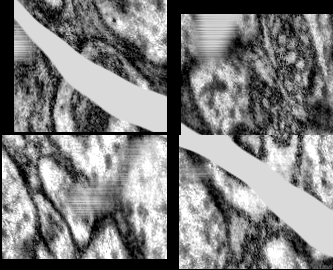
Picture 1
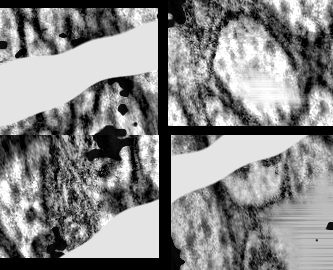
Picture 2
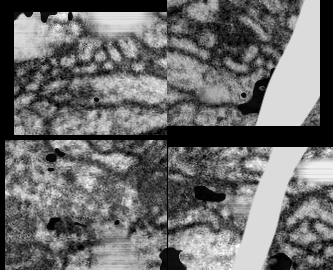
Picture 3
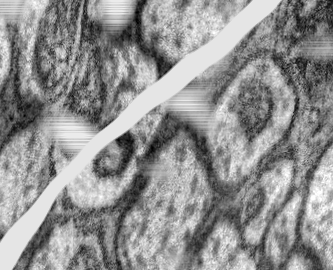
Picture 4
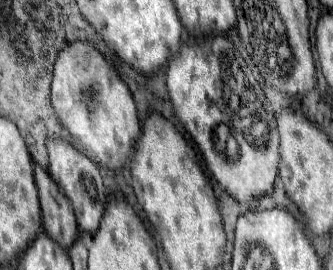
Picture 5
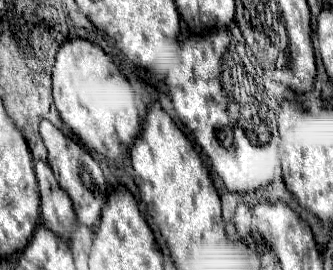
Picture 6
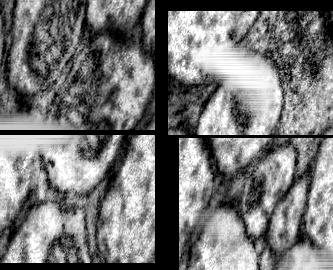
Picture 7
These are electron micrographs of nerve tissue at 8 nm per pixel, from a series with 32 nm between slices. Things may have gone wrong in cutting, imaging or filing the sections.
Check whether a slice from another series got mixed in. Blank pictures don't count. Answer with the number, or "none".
3

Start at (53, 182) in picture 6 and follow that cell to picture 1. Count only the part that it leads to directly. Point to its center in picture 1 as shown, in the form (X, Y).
(56, 233)

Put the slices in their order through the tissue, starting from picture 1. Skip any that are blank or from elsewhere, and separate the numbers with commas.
1, 4, 7, 5, 2, 6

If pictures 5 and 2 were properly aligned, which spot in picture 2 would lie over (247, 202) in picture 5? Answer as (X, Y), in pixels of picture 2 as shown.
(255, 216)

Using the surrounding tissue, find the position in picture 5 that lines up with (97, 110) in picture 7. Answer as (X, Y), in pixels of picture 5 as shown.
(223, 116)

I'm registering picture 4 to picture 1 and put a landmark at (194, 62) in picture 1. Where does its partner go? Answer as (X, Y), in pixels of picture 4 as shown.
(151, 54)

